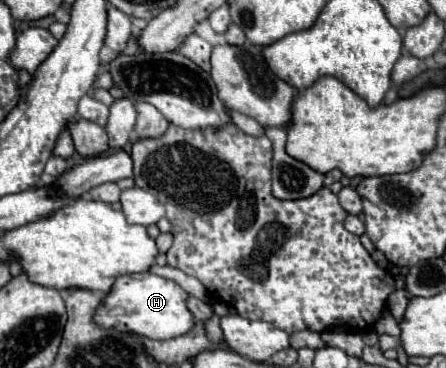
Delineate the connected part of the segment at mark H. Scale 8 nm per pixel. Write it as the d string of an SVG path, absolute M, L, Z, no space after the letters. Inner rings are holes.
M141 272L141 274L125 274L119 276L113 288L105 294L93 320L101 328L109 328L109 324L119 332L131 332L153 340L169 340L181 334L187 334L193 328L193 314L185 306L187 292L175 282Z

